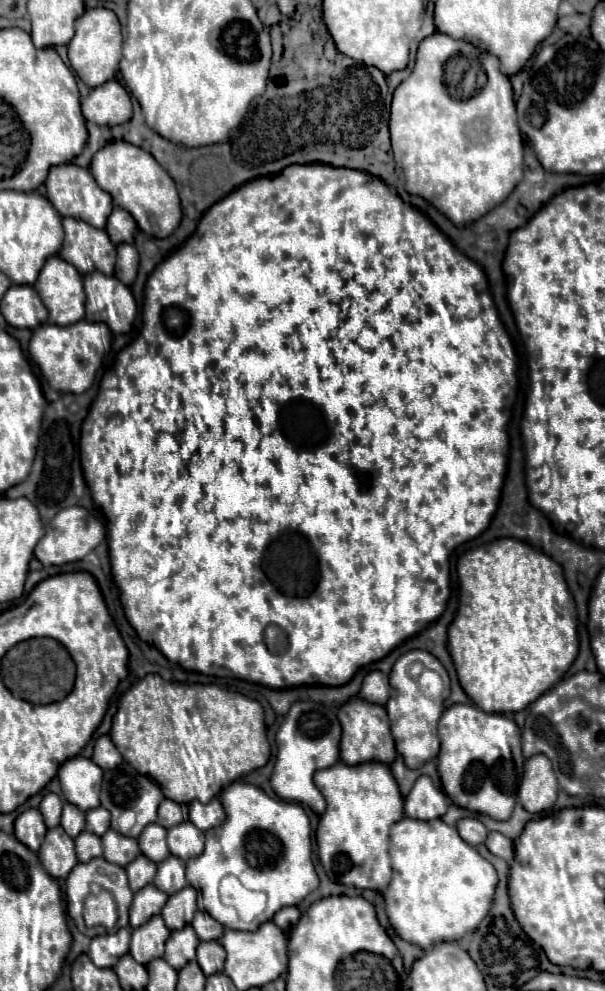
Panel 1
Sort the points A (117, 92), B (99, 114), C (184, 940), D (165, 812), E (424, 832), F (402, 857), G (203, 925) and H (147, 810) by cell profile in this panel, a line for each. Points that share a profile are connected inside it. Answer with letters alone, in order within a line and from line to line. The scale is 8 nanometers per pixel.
A B
C
D
E F
G
H

